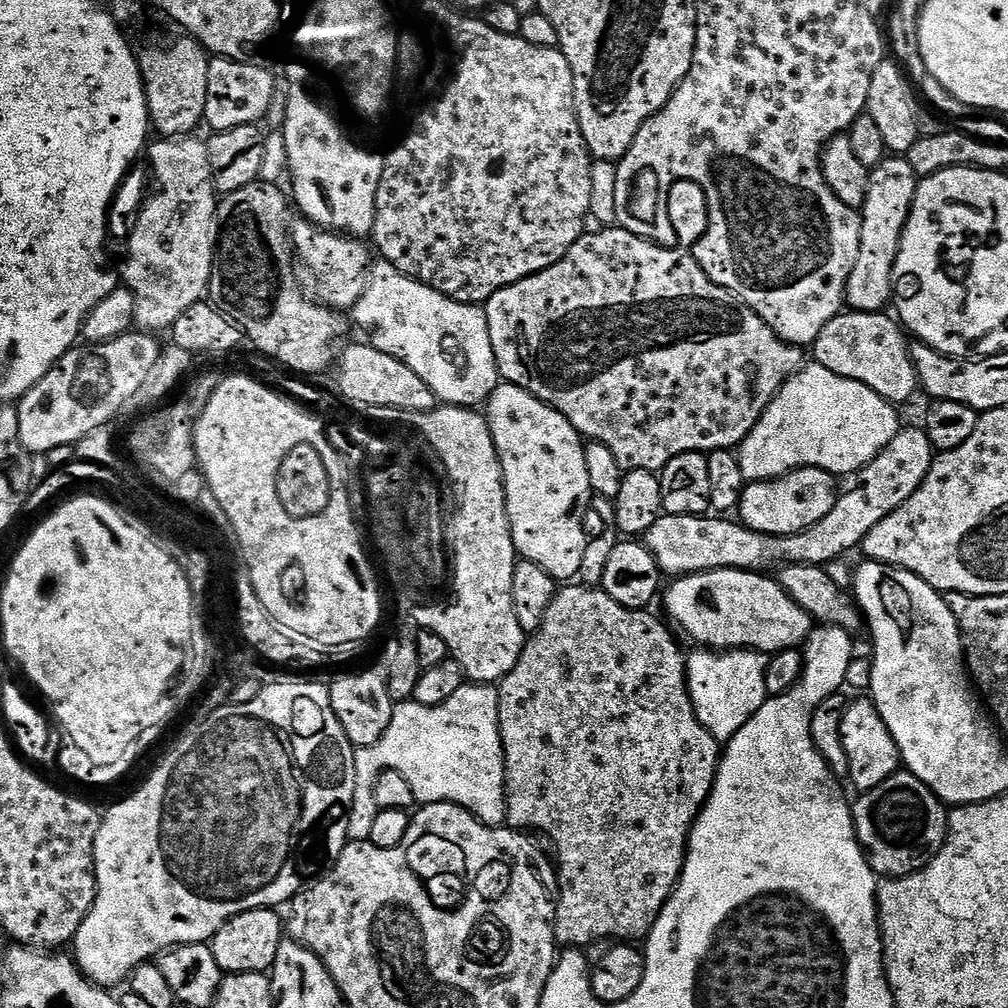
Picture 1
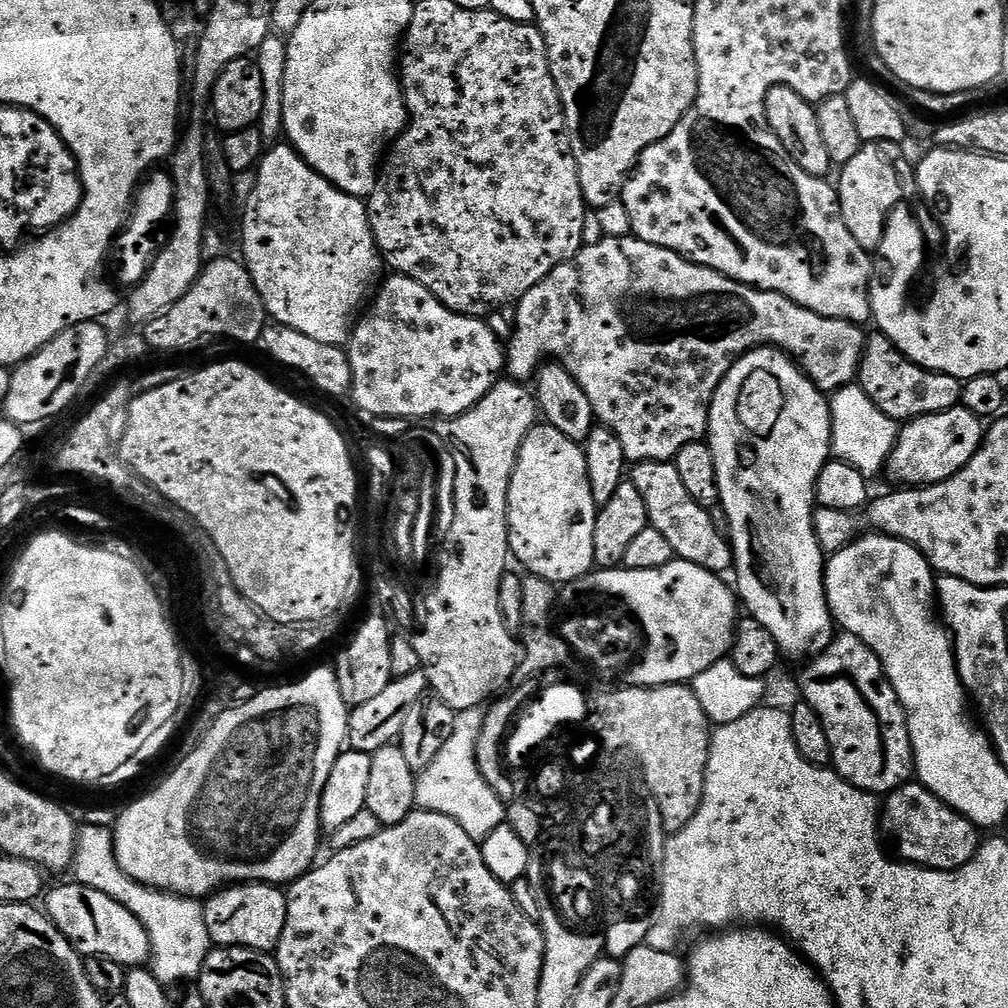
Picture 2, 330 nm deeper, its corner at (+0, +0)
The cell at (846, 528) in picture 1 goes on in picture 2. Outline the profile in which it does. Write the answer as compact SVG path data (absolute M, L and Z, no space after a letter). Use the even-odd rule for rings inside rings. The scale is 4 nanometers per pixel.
M963 406L942 410L938 414L926 414L907 421L899 429L896 445L888 455L887 475L892 475L900 486L923 486L937 484L962 470L984 441L986 424Z

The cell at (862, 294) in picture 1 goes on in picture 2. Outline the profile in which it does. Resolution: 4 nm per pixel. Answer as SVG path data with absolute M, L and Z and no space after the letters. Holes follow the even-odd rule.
M864 142L858 154L839 169L838 195L846 230L870 254L879 249L890 214L907 201L907 196L915 197L918 192L913 161L908 161L902 149L894 142Z

